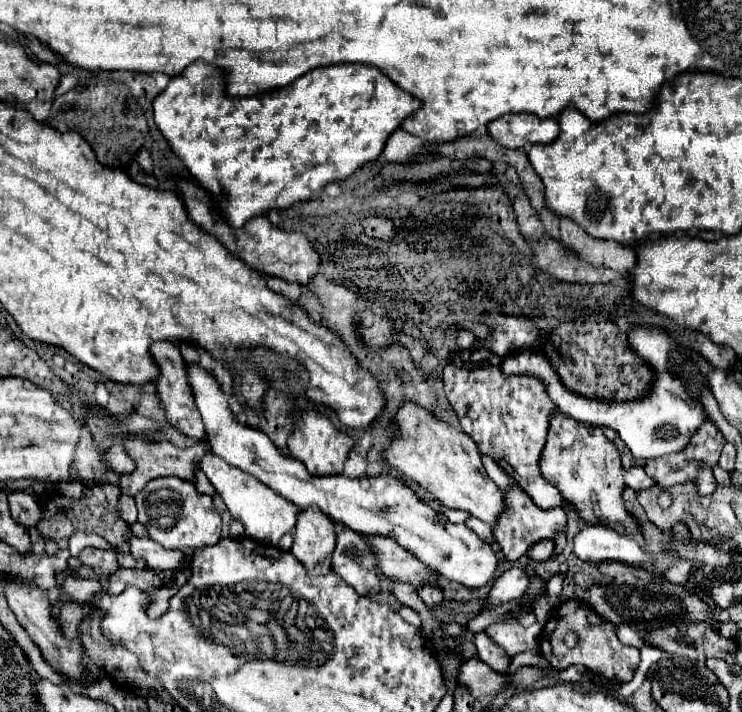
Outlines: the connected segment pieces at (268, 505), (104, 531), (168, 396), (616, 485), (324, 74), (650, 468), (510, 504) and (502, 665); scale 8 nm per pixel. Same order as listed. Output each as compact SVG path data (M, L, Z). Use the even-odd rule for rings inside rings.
M208 452L208 456L204 456L204 460L200 462L200 470L214 484L216 492L222 496L232 518L244 524L248 538L276 546L284 534L294 530L300 510L292 508L290 504L284 504L284 500L280 500L278 496L272 496L272 492L268 492L268 486L262 484L260 480L256 480L254 476L248 476L246 472L240 472L238 468L224 464L224 460L214 456L212 452Z
M100 482L100 484L86 488L84 496L80 500L70 500L64 496L50 496L48 502L42 502L42 514L44 516L42 516L42 522L38 526L38 532L44 538L56 540L60 548L68 548L68 540L74 532L90 530L90 532L102 536L104 540L108 540L110 544L118 546L124 554L128 554L126 534L130 532L130 526L118 518L118 512L116 512L118 496L120 496L120 488L114 484L108 484L108 482Z
M158 340L150 346L150 352L152 352L154 364L160 370L160 374L156 378L156 394L160 398L162 408L166 410L166 416L168 416L170 424L176 430L180 430L182 434L200 440L204 436L204 424L200 420L200 412L196 412L196 404L192 400L192 390L188 388L188 380L186 380L186 372L184 372L184 360L180 356L178 344L174 344L170 340Z
M552 412L548 438L540 454L540 472L568 502L576 504L584 520L602 524L618 522L630 534L636 532L638 522L626 512L622 500L624 470L620 464L620 454L616 446L602 434L602 428L588 428L588 424L576 424L574 420L560 416L560 412Z
M196 60L180 76L174 76L168 88L156 96L154 118L170 148L186 164L190 174L208 192L218 196L230 226L240 228L252 216L266 214L270 208L288 208L294 202L304 202L328 182L344 180L358 168L376 162L388 136L418 108L422 108L420 100L368 64L316 68L286 88L240 98L226 94L224 72L220 68Z
M704 420L702 426L698 428L698 432L692 436L690 446L680 452L680 454L672 454L672 456L664 456L660 460L648 460L644 466L644 472L648 476L652 476L652 480L656 482L656 486L660 488L672 488L676 484L684 484L684 482L696 482L698 484L698 492L702 496L712 494L712 490L716 490L716 480L712 476L712 464L718 462L722 446L726 444L726 438L720 430L716 430L716 426L710 420Z
M512 482L504 490L504 504L506 504L506 510L498 518L498 522L492 526L492 536L508 562L520 560L528 552L528 548L532 548L536 542L554 540L558 532L566 532L564 508L550 508L550 510L536 508L536 504L532 504L532 500L528 500L528 496L524 496L524 492L520 490L520 486L516 482Z
M484 632L474 634L474 640L476 640L476 646L478 646L478 658L482 662L486 662L496 672L506 672L508 670L510 660L506 658L506 654Z

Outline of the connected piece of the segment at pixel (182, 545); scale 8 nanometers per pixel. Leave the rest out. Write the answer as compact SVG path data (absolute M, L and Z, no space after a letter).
M156 478L148 482L136 496L138 522L146 526L148 536L164 548L192 552L196 548L214 546L220 540L220 514L210 496L200 494L192 482L180 478Z

